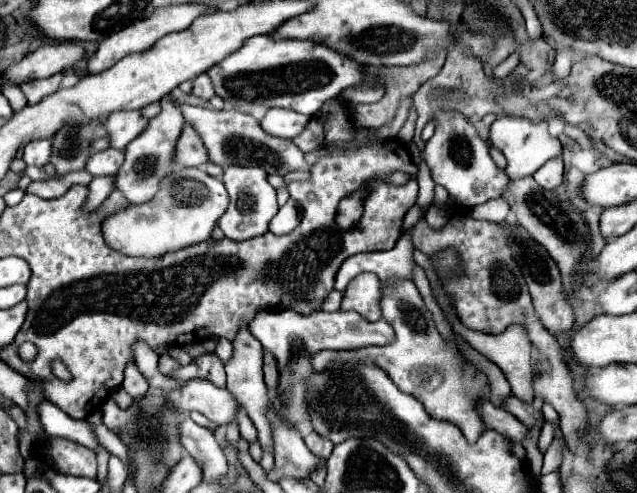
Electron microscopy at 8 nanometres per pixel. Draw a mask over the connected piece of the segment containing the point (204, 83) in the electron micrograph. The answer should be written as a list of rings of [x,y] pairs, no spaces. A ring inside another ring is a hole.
[[[201,73],[199,77],[193,79],[193,95],[205,100],[210,100],[215,95],[211,79],[207,73]]]

